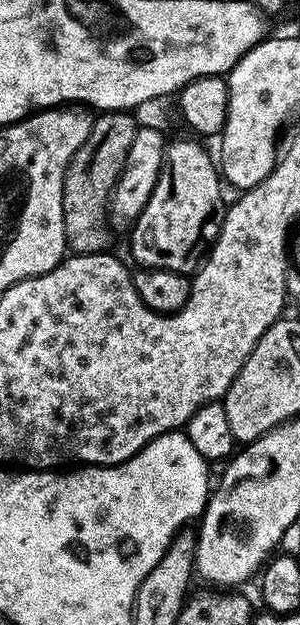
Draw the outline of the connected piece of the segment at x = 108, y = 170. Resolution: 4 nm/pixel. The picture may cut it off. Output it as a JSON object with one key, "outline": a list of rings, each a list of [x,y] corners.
{"outline":[[[106,113],[101,117],[95,118],[94,128],[88,137],[88,141],[84,141],[84,145],[76,153],[76,157],[72,157],[72,165],[68,169],[66,180],[64,181],[64,213],[66,214],[66,245],[74,255],[100,255],[109,248],[106,247],[110,243],[110,231],[106,228],[106,219],[108,223],[108,216],[110,215],[110,201],[114,197],[114,190],[116,189],[119,179],[122,178],[122,170],[128,161],[128,153],[132,149],[132,141],[136,141],[136,133],[140,130],[139,124],[134,124],[134,118],[135,116],[130,113]]]}

